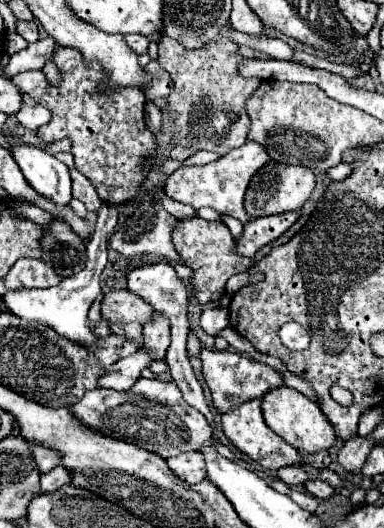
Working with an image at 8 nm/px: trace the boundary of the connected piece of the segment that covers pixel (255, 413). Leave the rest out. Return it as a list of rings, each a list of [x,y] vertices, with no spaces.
[[[251,400],[241,404],[239,408],[223,414],[223,432],[225,436],[231,440],[233,446],[237,446],[243,454],[247,454],[251,460],[259,462],[263,468],[267,470],[279,470],[285,466],[293,466],[293,464],[305,464],[301,460],[301,454],[297,448],[289,446],[283,438],[279,438],[263,420],[261,414],[261,400]]]

